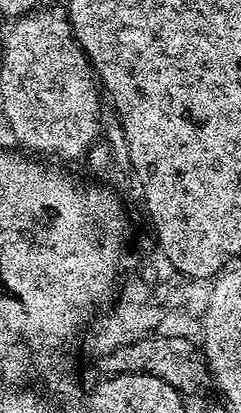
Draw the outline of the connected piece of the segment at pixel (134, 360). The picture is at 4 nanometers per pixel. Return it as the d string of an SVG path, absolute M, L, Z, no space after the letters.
M151 334L97 357L96 364L106 376L119 376L125 372L147 372L168 382L168 386L172 386L177 392L198 392L205 386L206 380L208 384L211 375L199 345L195 341L193 344L191 340L189 335L164 337L161 334Z

